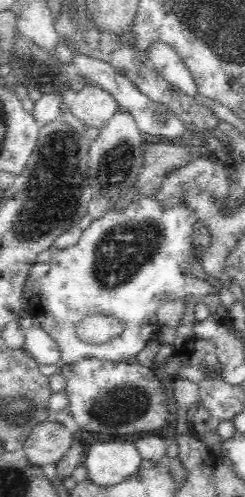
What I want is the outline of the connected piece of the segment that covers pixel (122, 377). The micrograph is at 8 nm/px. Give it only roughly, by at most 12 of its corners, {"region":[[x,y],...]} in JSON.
{"region":[[64,362],[80,430],[130,435],[168,423],[150,367]]}

